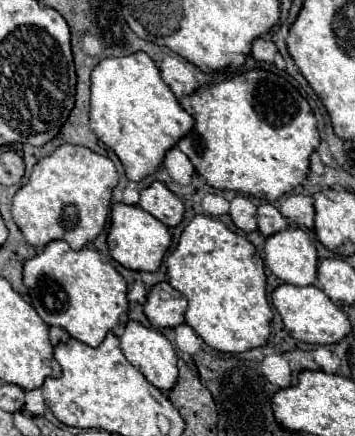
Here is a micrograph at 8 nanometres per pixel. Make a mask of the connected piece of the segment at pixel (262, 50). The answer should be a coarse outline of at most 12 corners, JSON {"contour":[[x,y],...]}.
{"contour":[[264,38],[252,44],[258,62],[274,62],[276,46]]}

